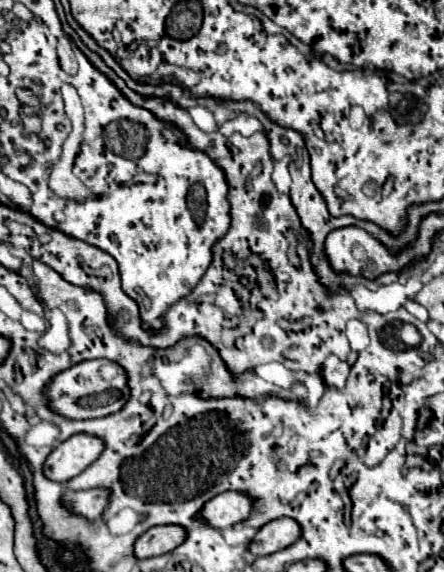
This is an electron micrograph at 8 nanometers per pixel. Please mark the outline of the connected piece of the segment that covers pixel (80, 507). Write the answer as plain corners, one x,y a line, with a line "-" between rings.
95,487
95,489
87,489
87,491
77,491
77,493
67,491
63,495
63,501
67,505
71,505
75,513
79,513
91,521
97,521
103,517
103,511
109,505
109,497
111,497
109,489

